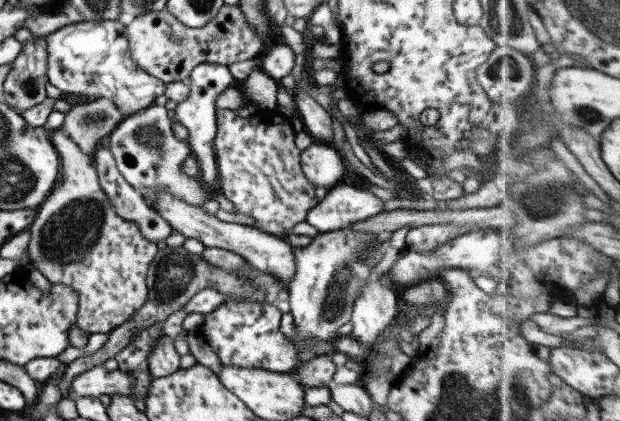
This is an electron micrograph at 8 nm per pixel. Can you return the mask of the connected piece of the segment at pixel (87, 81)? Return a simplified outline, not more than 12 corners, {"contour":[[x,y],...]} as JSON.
{"contour":[[127,22],[46,36],[48,82],[126,116],[166,84],[132,57]]}

